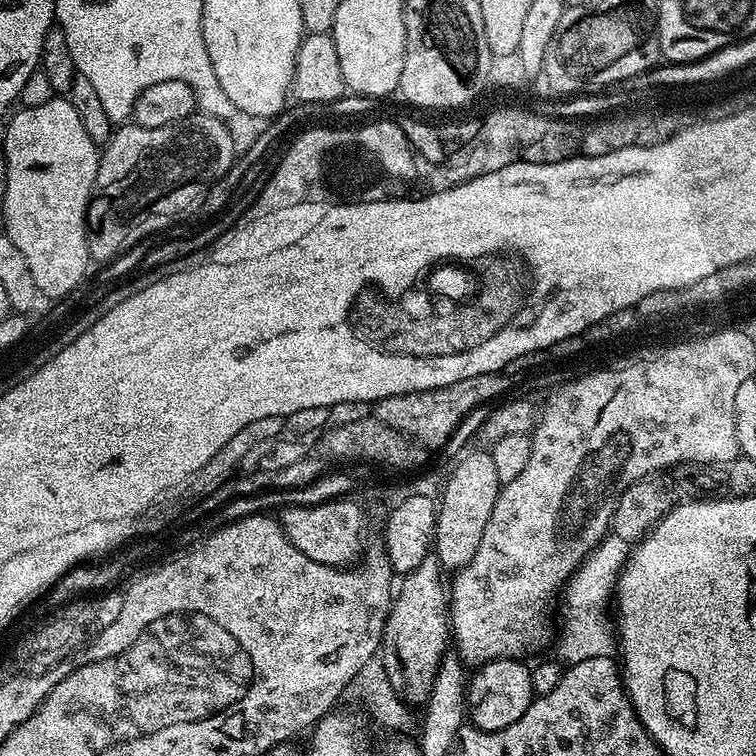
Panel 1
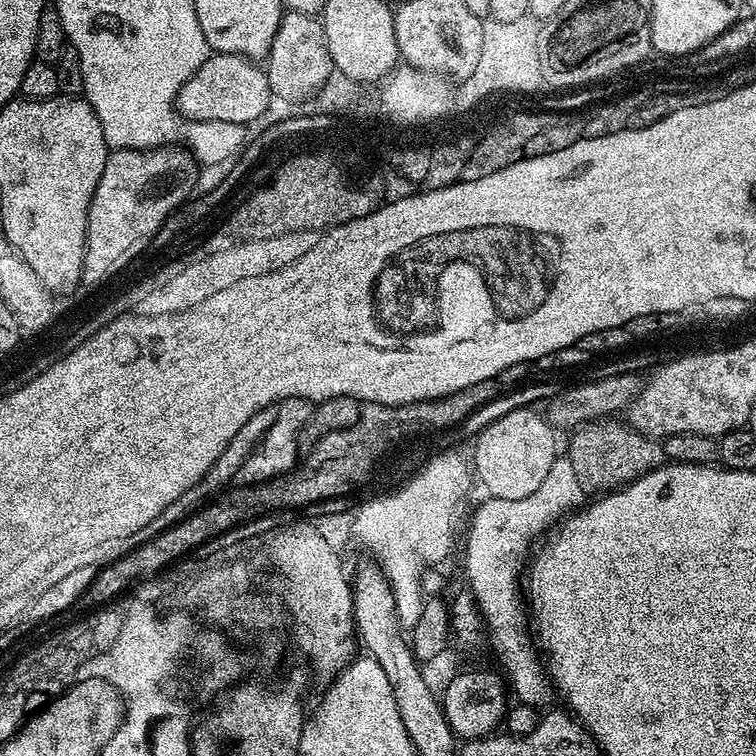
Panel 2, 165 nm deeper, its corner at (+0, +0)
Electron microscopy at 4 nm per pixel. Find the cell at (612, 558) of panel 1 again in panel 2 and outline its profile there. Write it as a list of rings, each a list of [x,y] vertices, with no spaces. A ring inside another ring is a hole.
[[[566,454],[557,455],[556,460],[550,471],[546,474],[545,481],[534,490],[527,498],[494,498],[485,497],[484,502],[471,513],[464,538],[464,572],[468,580],[467,587],[472,593],[478,611],[483,618],[483,623],[490,630],[490,644],[498,656],[503,668],[506,670],[513,695],[521,704],[543,707],[543,702],[547,700],[549,694],[552,694],[552,684],[546,679],[543,663],[538,660],[538,650],[535,646],[533,637],[528,627],[528,618],[522,599],[522,592],[518,590],[516,577],[521,577],[525,569],[529,554],[531,553],[536,536],[544,530],[549,531],[564,515],[567,515],[574,509],[583,507],[587,501],[588,493],[582,490],[582,484],[578,480],[578,474],[575,473],[574,464],[569,460]]]

